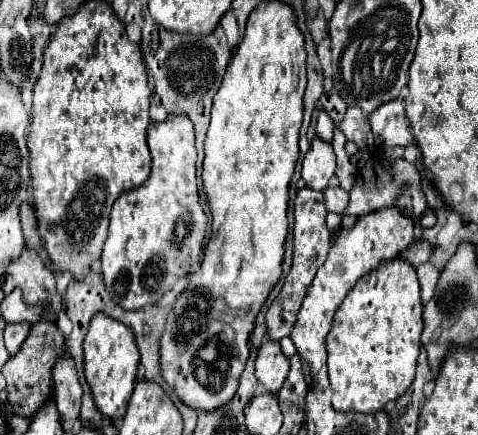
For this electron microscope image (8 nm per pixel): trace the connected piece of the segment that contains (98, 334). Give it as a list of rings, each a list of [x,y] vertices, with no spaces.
[[[97,313],[91,319],[89,331],[85,335],[83,353],[85,353],[85,377],[91,387],[95,405],[103,415],[111,419],[121,419],[129,403],[129,397],[133,393],[139,369],[139,351],[131,329],[127,329],[127,325],[123,325],[121,321],[107,317],[105,313]]]

